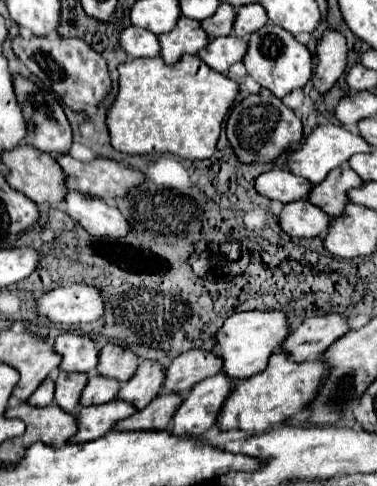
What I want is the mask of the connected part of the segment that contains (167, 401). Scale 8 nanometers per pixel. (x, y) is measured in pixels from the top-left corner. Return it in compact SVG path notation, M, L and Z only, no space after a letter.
M160 393L154 403L148 403L144 409L134 413L128 419L122 419L114 425L116 431L162 431L170 425L170 415L182 403L180 395Z

